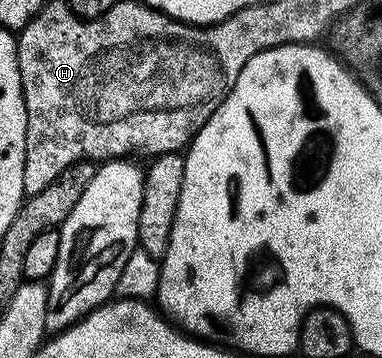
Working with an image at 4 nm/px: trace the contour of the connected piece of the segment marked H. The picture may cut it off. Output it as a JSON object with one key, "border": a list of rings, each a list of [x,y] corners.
{"border":[[[32,17],[16,34],[17,66],[21,76],[21,90],[25,96],[27,111],[27,135],[25,136],[25,166],[23,167],[23,187],[43,191],[47,183],[54,181],[64,169],[77,161],[104,163],[128,158],[129,153],[175,153],[188,146],[194,132],[204,125],[205,120],[217,109],[215,103],[199,103],[189,107],[163,107],[159,113],[123,113],[113,119],[97,117],[91,107],[81,97],[95,97],[97,89],[107,91],[109,71],[103,71],[99,59],[87,59],[81,55],[77,45],[65,41],[65,33],[43,33],[39,31],[39,19]]]}

